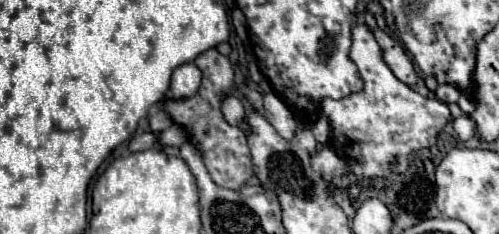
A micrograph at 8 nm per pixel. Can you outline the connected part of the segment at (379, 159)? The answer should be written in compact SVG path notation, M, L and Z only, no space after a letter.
M357 22L351 34L349 58L357 66L357 72L363 80L363 90L341 100L323 98L319 106L329 118L331 142L335 146L345 146L344 154L356 178L390 179L407 170L415 158L415 152L435 146L439 132L451 120L451 112L447 104L435 98L425 98L395 78L365 22Z

